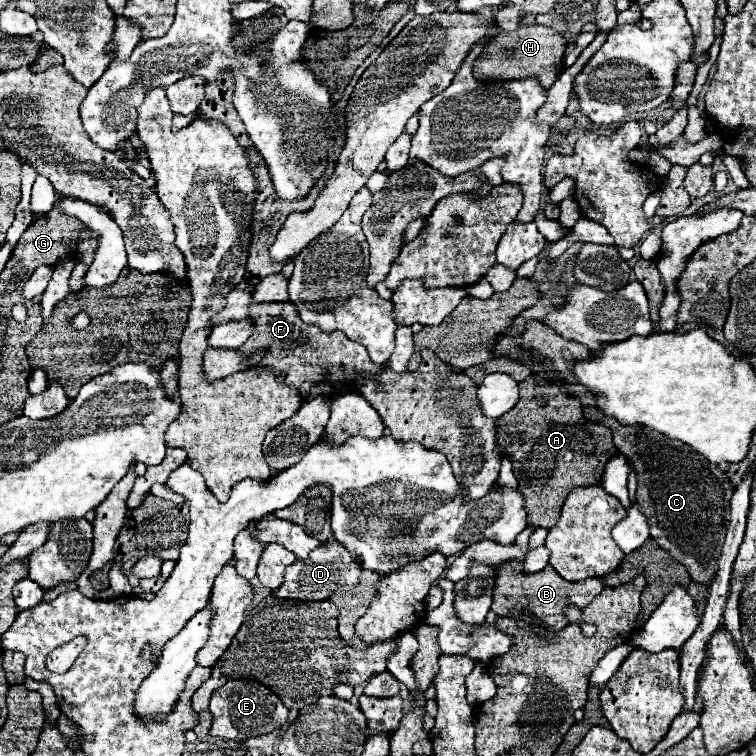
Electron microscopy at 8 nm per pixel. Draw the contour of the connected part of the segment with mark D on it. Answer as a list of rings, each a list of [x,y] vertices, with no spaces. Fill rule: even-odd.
[[[333,536],[319,544],[305,560],[295,560],[285,570],[285,582],[275,594],[279,598],[291,598],[291,600],[303,600],[303,602],[321,602],[327,600],[335,590],[341,586],[355,586],[361,578],[361,560],[359,556],[351,554],[341,542],[337,542]]]

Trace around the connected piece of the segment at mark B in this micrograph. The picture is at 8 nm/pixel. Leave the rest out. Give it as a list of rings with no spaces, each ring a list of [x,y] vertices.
[[[509,560],[505,564],[497,566],[497,584],[495,584],[495,602],[491,610],[497,616],[507,618],[523,618],[523,620],[535,620],[541,628],[547,628],[551,632],[557,632],[569,624],[569,618],[565,616],[567,604],[577,606],[579,610],[587,608],[603,590],[603,584],[599,578],[587,578],[583,582],[567,582],[563,580],[553,566],[543,568],[541,572],[523,572],[523,566],[517,560]]]

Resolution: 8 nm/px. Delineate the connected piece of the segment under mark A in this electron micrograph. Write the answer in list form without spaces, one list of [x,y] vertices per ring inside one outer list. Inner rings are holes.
[[[529,376],[527,380],[523,380],[519,384],[519,392],[521,398],[515,404],[515,408],[511,408],[507,414],[503,414],[499,418],[499,436],[497,436],[497,444],[501,448],[503,454],[511,456],[513,460],[513,468],[515,474],[519,476],[519,486],[521,492],[527,500],[527,512],[529,512],[529,524],[539,524],[541,528],[553,528],[561,516],[561,506],[567,498],[567,494],[577,488],[577,486],[597,486],[601,482],[605,464],[617,456],[617,448],[613,444],[611,438],[611,430],[603,424],[591,422],[585,418],[581,402],[569,394],[565,394],[559,386],[555,386],[553,382],[545,380],[543,376]],[[521,434],[531,434],[529,442],[525,442],[521,438]]]

